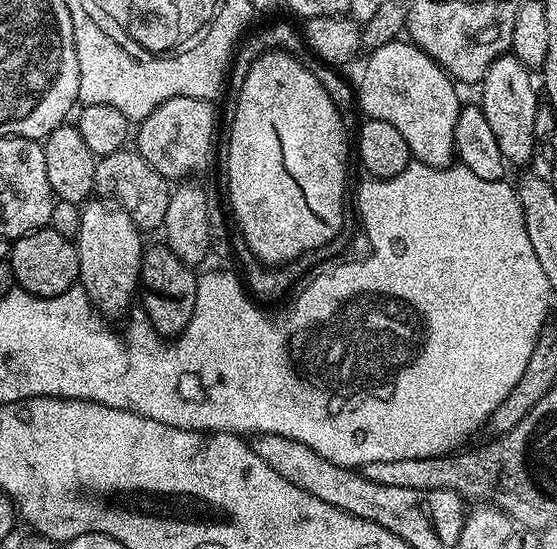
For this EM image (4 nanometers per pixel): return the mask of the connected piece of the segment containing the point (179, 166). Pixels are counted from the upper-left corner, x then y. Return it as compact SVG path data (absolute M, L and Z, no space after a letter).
M170 98L166 102L162 102L162 106L158 106L145 118L139 121L137 130L134 132L134 148L140 153L140 157L146 162L150 162L150 166L154 166L154 170L158 170L158 174L162 174L164 179L169 182L180 182L185 179L184 176L191 168L204 168L208 164L208 159L212 156L212 143L216 140L216 107L217 105L211 100L199 100L198 98Z

